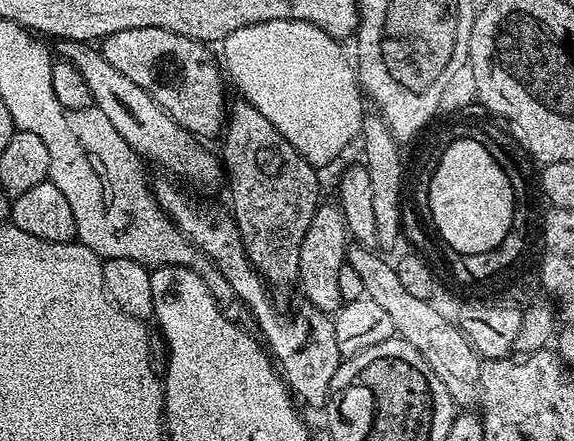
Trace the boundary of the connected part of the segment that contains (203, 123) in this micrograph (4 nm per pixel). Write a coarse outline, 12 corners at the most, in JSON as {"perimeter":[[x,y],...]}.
{"perimeter":[[161,27],[101,41],[103,57],[200,139],[229,108],[204,42]]}

